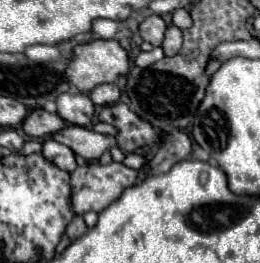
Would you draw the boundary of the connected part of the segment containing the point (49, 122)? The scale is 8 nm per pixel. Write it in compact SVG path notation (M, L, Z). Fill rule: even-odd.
M43 108L31 110L23 122L25 134L29 134L33 138L43 138L49 134L55 134L55 132L63 130L65 126L67 126L67 122L57 112L47 112Z

